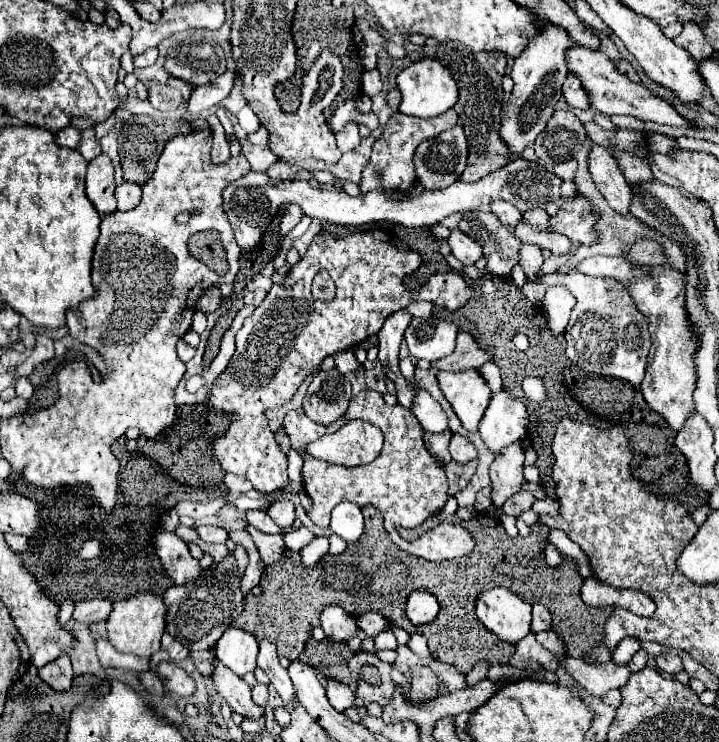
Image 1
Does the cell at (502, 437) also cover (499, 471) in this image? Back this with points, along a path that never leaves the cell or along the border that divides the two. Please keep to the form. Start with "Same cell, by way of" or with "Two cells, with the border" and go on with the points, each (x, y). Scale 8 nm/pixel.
Two cells, with the border (495, 458), (497, 456), (500, 456), (504, 452), (504, 449), (508, 447), (508, 445), (513, 445), (515, 442), (519, 442)

